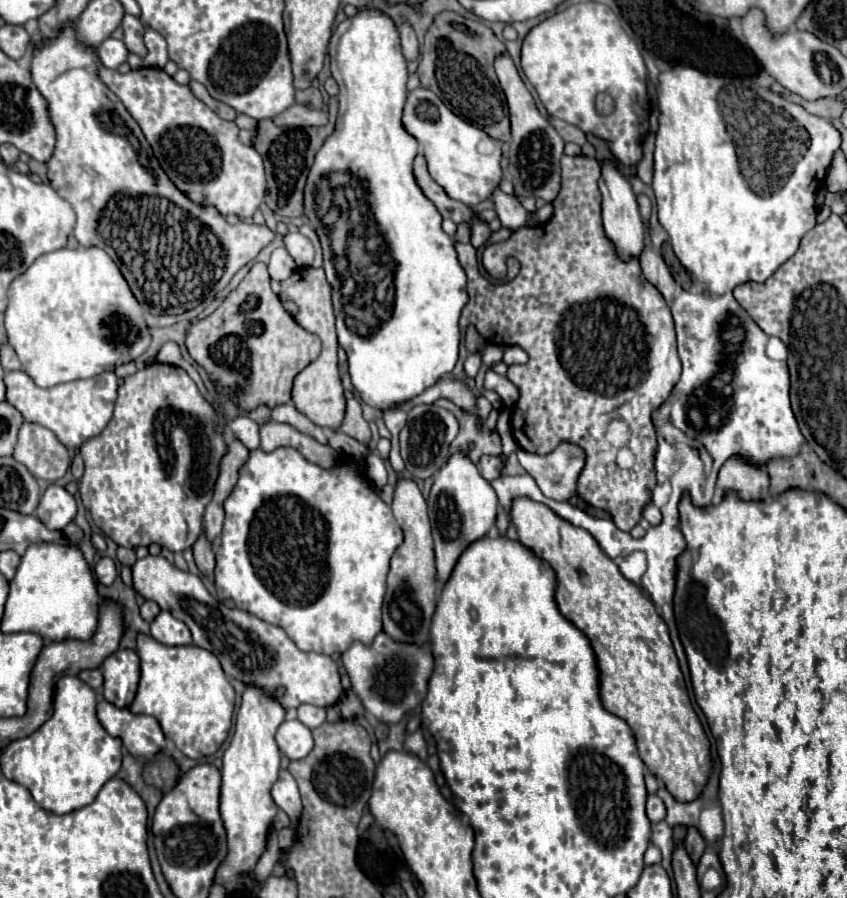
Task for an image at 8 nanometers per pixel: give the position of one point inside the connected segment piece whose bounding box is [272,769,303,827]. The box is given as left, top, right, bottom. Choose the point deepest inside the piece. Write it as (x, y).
(284, 792)

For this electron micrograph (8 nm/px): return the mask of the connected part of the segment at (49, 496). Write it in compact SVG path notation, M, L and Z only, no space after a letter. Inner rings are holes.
M50 485L42 495L36 517L52 531L62 531L76 517L74 497L60 485Z

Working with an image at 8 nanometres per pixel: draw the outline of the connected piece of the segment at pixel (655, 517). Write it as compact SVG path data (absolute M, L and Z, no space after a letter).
M650 503L650 505L646 505L646 509L644 509L644 519L646 519L650 525L660 525L660 523L662 523L662 513L660 513L660 509L658 509L654 503Z

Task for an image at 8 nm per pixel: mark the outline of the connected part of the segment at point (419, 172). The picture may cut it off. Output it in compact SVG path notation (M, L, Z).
M418 155L416 159L414 159L414 175L416 175L416 181L418 181L418 185L422 187L422 191L424 191L424 195L438 207L438 209L462 209L464 205L462 203L456 203L456 201L452 201L448 195L446 195L446 191L430 177L430 173L428 173L428 169L426 169L426 161L424 161L424 157L422 155Z

